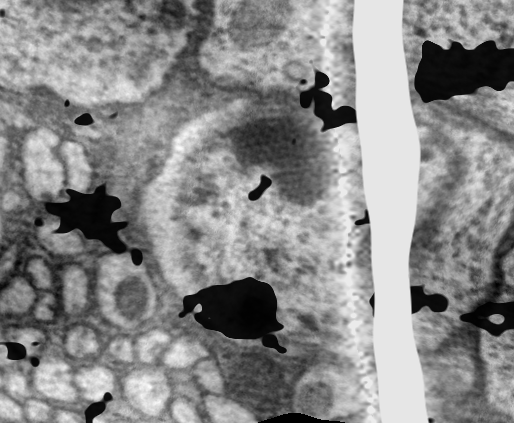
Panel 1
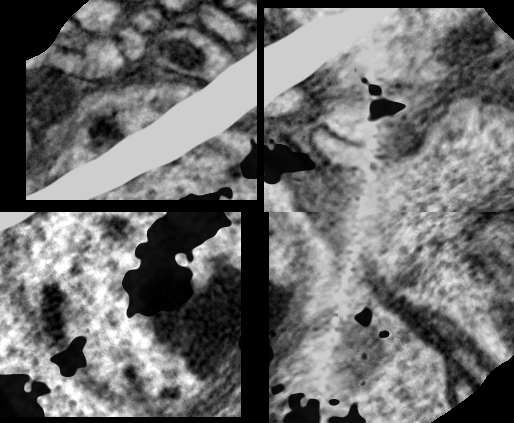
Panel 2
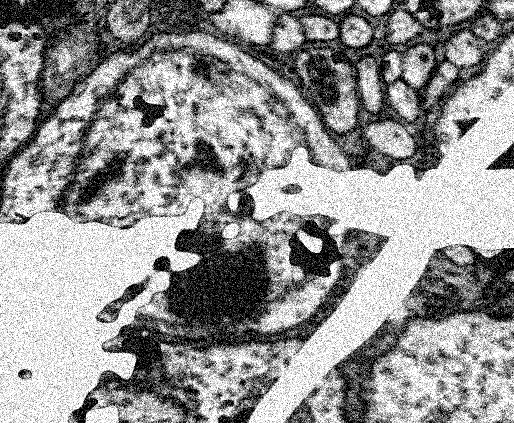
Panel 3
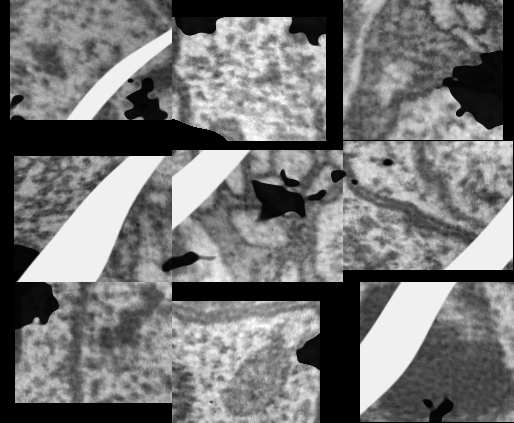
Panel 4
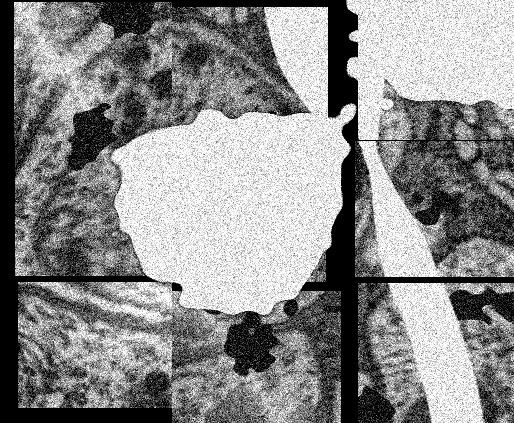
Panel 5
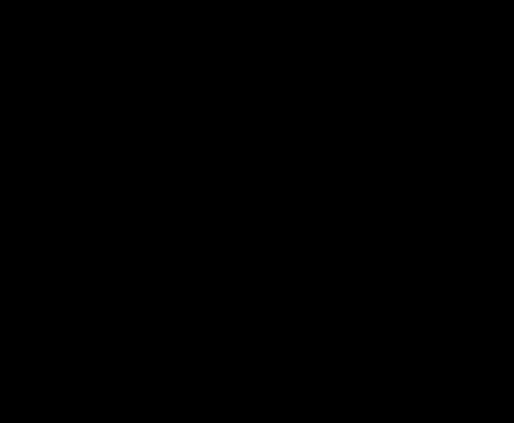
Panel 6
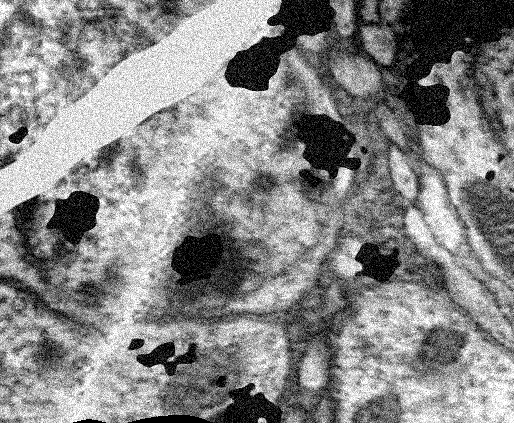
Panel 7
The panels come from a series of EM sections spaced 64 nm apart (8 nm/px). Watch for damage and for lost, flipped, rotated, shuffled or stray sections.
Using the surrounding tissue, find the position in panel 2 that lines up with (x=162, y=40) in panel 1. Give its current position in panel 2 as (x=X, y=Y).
(x=392, y=256)

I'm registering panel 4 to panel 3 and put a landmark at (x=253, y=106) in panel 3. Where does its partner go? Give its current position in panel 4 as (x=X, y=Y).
(x=111, y=17)

